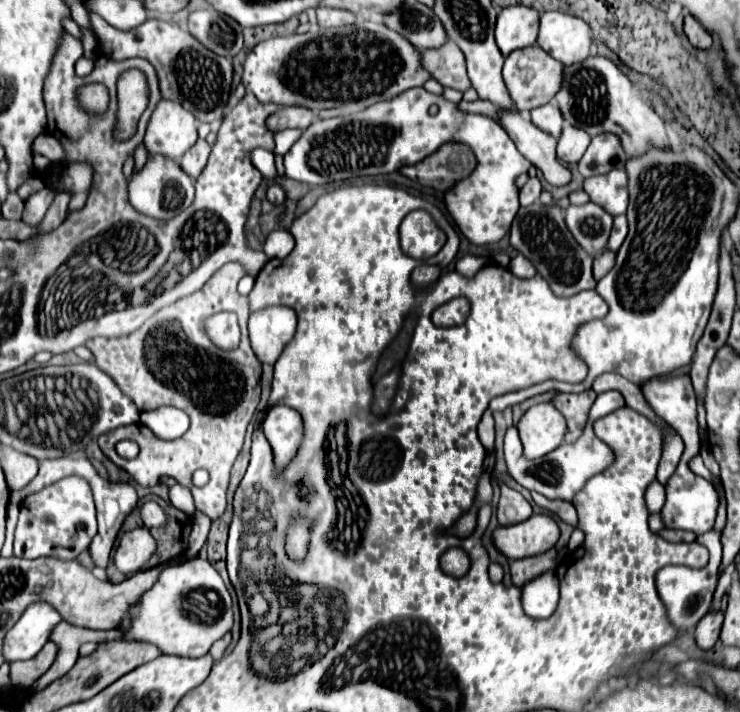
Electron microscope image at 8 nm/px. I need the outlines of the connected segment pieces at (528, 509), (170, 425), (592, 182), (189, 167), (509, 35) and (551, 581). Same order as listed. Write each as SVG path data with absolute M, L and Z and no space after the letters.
M502 485L502 497L496 515L500 525L522 523L532 515L532 507L518 491Z
M158 407L154 411L144 411L140 414L141 425L146 425L160 439L178 439L188 427L188 415L176 407Z
M612 169L610 173L584 179L584 191L590 195L590 201L606 209L612 217L626 213L628 207L628 189L626 189L626 171Z
M198 139L196 145L188 151L188 155L182 157L180 167L184 167L184 173L188 173L188 177L198 179L200 171L204 171L208 163L208 155L210 155L210 145L204 139Z
M516 5L504 7L496 23L496 45L506 57L514 49L530 47L538 35L538 11L532 7Z
M554 571L528 581L522 587L522 609L532 619L552 617L552 605L558 605L558 579Z

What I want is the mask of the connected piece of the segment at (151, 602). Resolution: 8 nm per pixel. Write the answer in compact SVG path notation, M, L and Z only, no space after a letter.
M194 559L186 561L184 565L164 569L160 573L160 579L156 581L156 587L144 593L142 601L130 611L128 625L124 623L124 637L126 639L138 639L158 645L166 655L180 655L180 657L200 657L206 655L214 641L218 641L226 631L232 629L232 599L230 593L218 575L218 571L206 561L206 559Z

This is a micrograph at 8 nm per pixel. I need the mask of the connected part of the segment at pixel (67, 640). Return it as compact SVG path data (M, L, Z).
M62 621L62 625L56 627L56 631L52 631L52 641L58 645L58 657L54 661L54 665L50 667L50 671L46 671L46 675L42 675L42 679L38 679L32 689L34 691L40 691L44 687L48 687L52 681L60 679L62 675L66 675L76 659L78 659L78 649L82 643L86 641L94 641L94 643L100 643L100 641L110 641L114 637L108 637L106 631L88 631L88 629L80 629L80 627L72 627L70 623Z

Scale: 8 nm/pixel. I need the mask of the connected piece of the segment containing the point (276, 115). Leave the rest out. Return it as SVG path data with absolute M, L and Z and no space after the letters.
M280 107L278 111L274 111L266 125L270 131L280 131L280 129L306 129L310 123L314 121L314 113L310 109L302 109L302 107Z

